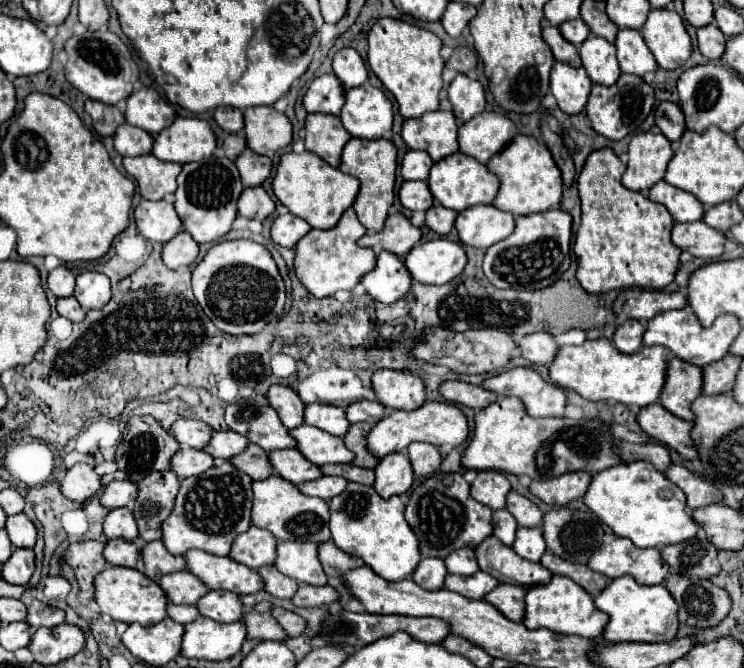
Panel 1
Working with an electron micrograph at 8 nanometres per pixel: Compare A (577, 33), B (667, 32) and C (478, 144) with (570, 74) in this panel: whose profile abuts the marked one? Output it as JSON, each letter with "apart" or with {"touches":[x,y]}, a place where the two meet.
{"A":"apart","B":"apart","C":"apart"}

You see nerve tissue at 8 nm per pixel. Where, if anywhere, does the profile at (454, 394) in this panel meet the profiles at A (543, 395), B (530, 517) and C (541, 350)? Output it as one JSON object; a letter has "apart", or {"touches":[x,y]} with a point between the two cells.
{"A":{"touches":[490,390]},"B":"apart","C":"apart"}

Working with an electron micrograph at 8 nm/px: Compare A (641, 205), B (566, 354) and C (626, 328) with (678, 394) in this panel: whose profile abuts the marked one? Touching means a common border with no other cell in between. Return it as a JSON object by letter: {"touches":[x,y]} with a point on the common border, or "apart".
{"A":"apart","B":{"touches":[665,377]},"C":"apart"}

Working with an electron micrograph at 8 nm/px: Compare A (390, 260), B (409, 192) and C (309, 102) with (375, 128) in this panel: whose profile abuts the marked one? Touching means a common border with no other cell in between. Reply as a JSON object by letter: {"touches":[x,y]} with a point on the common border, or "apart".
{"A":"apart","B":"apart","C":{"touches":[343,103]}}

